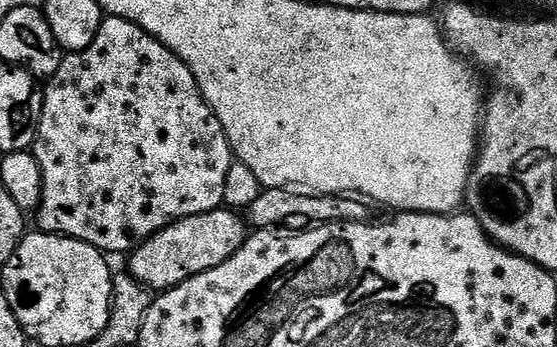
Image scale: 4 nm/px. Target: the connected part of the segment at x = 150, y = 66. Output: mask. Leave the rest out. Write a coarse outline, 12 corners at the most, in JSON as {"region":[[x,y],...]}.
{"region":[[107,16],[42,89],[42,231],[130,254],[223,204],[189,66]]}

